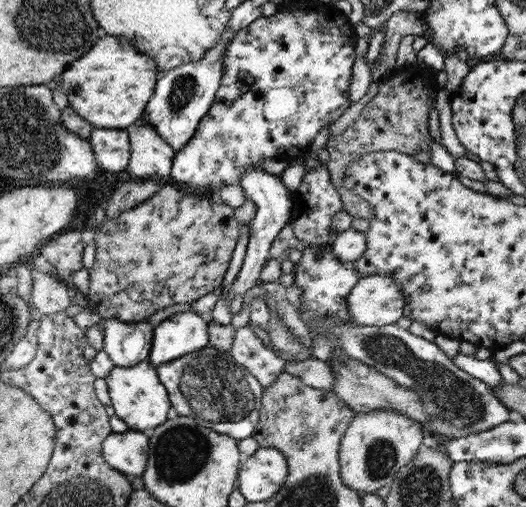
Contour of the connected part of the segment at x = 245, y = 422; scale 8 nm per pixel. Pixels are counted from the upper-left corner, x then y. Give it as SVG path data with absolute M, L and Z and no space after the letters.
M206 346L171 362L164 362L155 370L168 392L172 408L179 416L196 418L199 426L237 441L251 437L255 432L263 387L242 364L235 362L229 351Z

